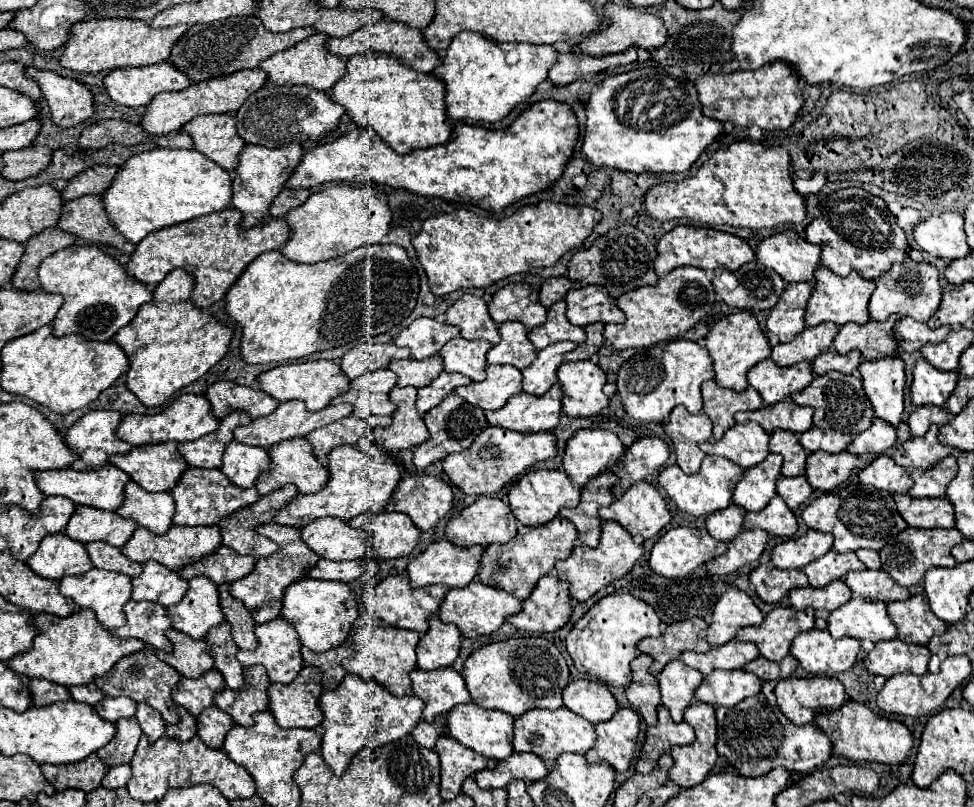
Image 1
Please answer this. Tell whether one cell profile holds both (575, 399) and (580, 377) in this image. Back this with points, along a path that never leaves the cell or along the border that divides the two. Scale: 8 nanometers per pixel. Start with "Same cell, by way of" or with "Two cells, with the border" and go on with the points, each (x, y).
Same cell, by way of (577, 388)

